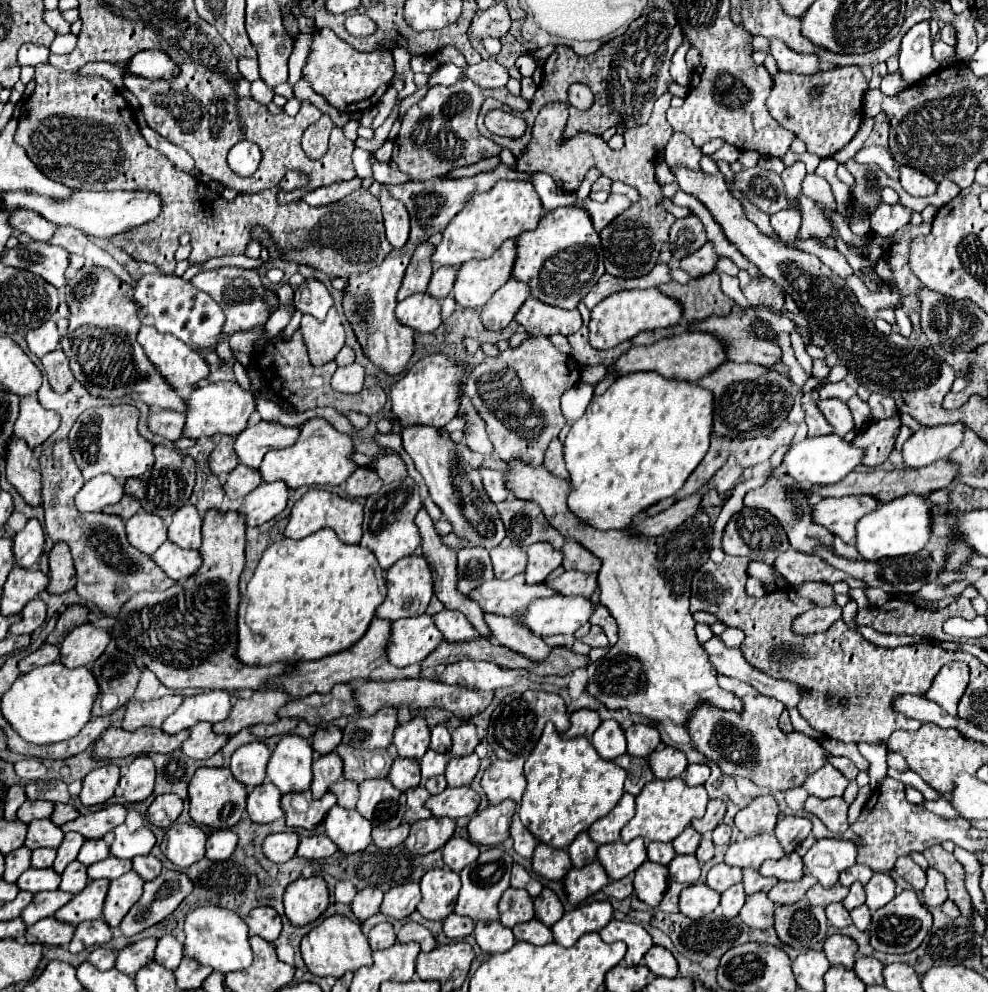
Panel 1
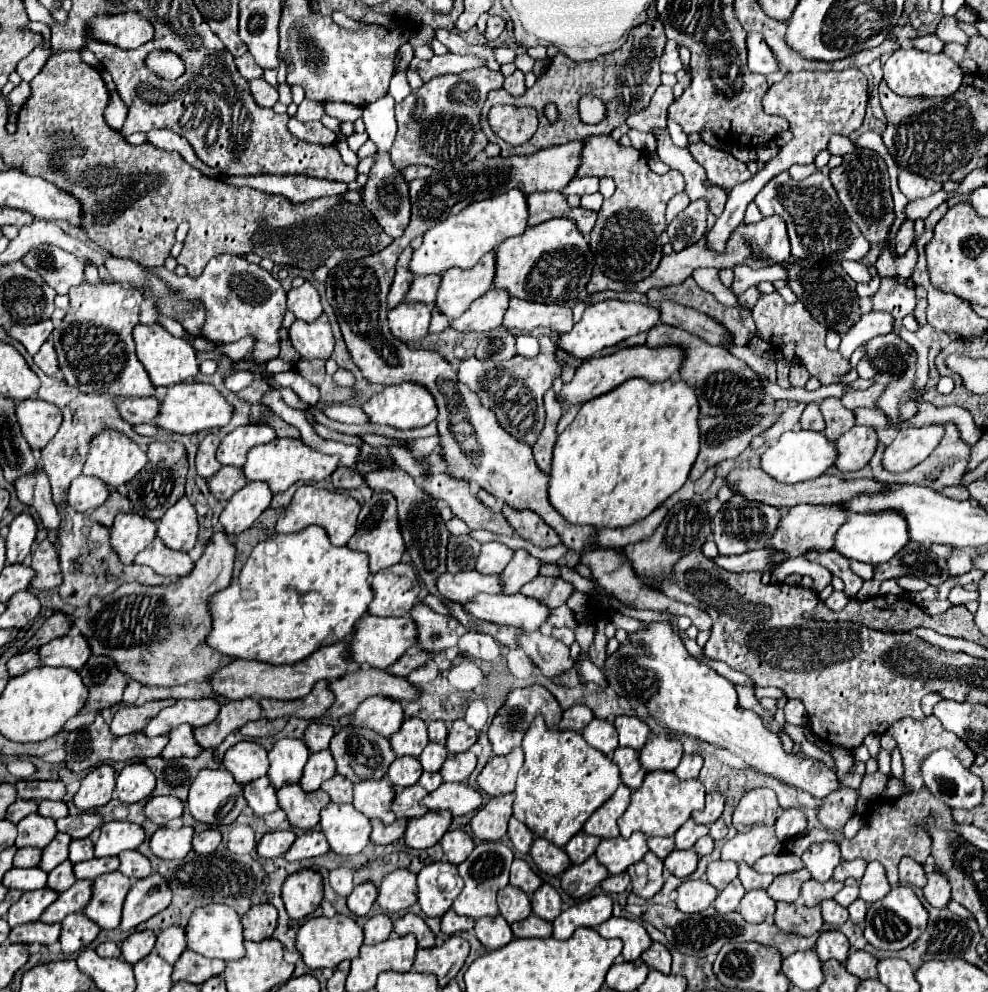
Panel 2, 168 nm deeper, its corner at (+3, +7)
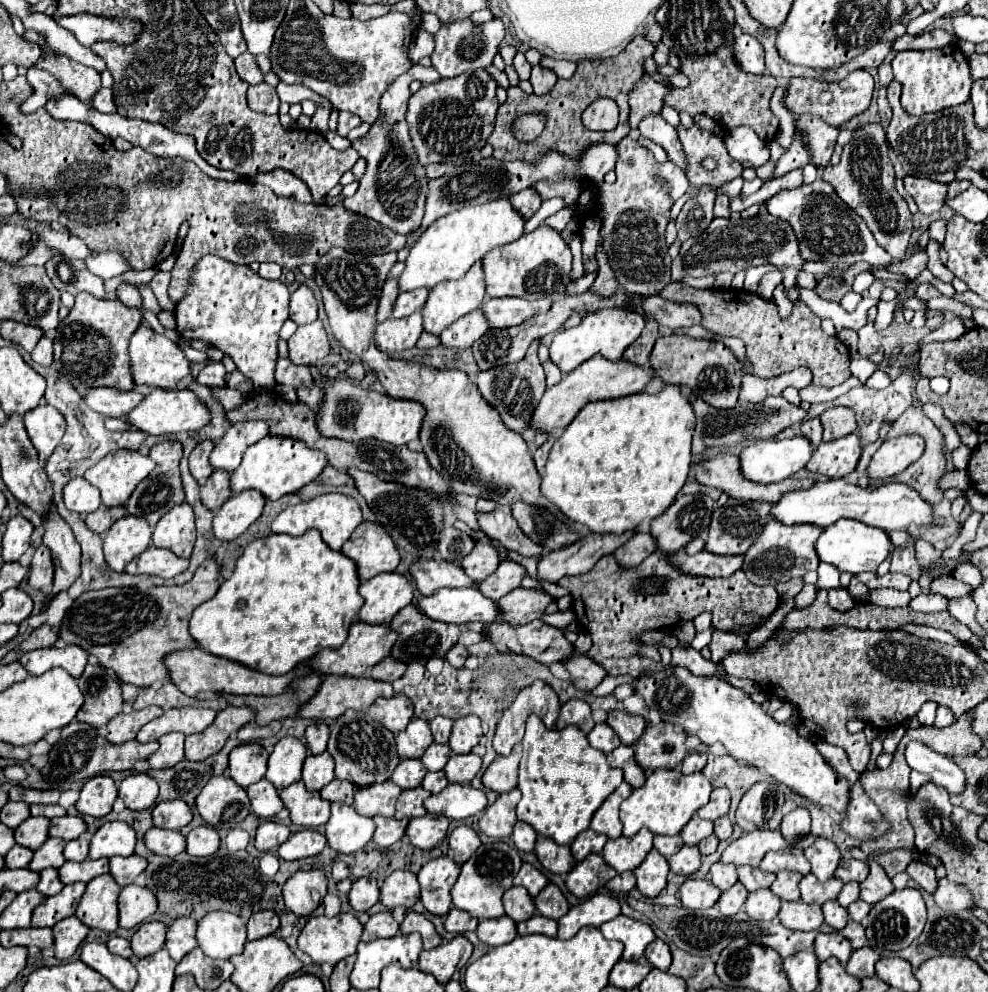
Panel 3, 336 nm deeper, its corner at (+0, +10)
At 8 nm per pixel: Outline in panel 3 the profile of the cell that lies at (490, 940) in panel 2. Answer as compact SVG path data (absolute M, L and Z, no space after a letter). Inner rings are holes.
M503 915L499 919L485 919L477 927L477 935L485 945L491 945L491 947L511 943L517 937L515 921L507 915Z

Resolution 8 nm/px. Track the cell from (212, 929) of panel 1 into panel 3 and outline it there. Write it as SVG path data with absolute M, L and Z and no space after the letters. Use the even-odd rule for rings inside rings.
M211 911L197 923L197 941L211 959L229 959L243 951L245 921L229 911Z

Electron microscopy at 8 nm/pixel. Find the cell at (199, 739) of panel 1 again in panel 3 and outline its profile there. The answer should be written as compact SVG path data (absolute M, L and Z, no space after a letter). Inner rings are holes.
M167 733L159 739L161 747L149 757L149 765L153 769L165 769L165 767L173 767L177 761L185 759L185 747L183 747L185 735L183 733Z

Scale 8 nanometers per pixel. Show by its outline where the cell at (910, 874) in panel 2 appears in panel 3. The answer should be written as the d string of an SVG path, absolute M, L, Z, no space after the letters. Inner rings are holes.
M911 861L907 865L907 875L927 893L933 893L937 889L937 877L935 877L935 869L931 865L927 865L925 861Z

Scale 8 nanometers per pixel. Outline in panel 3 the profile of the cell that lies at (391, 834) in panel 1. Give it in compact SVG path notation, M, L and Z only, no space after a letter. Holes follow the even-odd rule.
M375 817L373 819L377 829L373 835L373 841L379 847L391 847L395 841L399 841L405 835L407 819L387 819L387 817Z

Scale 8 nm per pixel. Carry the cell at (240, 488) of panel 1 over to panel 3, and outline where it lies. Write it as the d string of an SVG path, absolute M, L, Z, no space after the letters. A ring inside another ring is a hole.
M221 469L213 471L213 475L201 487L201 499L211 511L217 511L231 495L233 495L231 475L227 471L221 471Z

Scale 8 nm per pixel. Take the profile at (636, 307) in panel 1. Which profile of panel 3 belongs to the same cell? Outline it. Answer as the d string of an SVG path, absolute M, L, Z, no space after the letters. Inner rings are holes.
M599 309L593 313L587 313L583 317L583 321L573 327L573 329L561 329L557 331L549 353L551 353L551 361L563 371L569 373L573 371L577 365L581 365L583 361L587 361L593 355L603 355L609 361L619 361L625 347L629 347L645 329L645 317L633 309Z

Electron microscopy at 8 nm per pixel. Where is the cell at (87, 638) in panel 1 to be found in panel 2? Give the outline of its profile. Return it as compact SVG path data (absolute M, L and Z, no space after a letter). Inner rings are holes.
M64 636L56 638L38 648L42 666L64 666L80 672L80 668L90 658L90 646L84 636Z

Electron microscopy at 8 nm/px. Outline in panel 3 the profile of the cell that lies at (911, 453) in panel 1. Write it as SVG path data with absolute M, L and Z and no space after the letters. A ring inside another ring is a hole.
M901 435L897 439L885 439L873 455L867 475L873 479L887 479L899 475L913 465L925 451L925 439L921 435Z

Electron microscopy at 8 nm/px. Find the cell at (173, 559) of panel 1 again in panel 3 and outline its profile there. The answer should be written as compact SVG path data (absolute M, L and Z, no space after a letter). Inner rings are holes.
M147 547L141 555L137 555L127 567L127 573L139 575L139 573L147 573L147 575L157 575L163 579L173 579L175 575L183 573L189 567L187 559L177 557L175 553L161 549L161 547Z

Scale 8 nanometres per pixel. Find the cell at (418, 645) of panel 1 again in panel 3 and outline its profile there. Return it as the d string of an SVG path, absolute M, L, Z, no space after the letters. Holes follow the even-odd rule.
M355 621L349 629L347 641L339 649L323 649L317 653L317 657L311 659L313 671L321 673L333 673L333 675L353 675L353 677L363 677L371 673L371 667L375 667L379 661L389 657L391 647L395 645L399 633L391 629L389 625L371 625L365 621Z

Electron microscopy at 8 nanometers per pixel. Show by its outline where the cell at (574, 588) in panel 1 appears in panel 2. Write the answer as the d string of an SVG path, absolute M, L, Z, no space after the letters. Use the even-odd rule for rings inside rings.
M536 576L530 580L526 586L520 590L522 596L530 596L536 600L544 600L548 608L558 608L562 606L568 596L572 594L572 586L564 582L562 578L546 578L546 576Z

